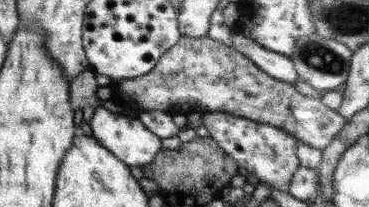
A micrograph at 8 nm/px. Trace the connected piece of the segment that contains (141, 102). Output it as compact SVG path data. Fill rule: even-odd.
M207 35L197 38L180 36L150 72L126 82L111 81L109 87L114 90L114 95L106 104L115 109L128 107L137 112L161 111L171 115L230 113L234 117L284 129L298 142L320 150L334 139L348 120L328 109L320 99L302 96L290 83L268 76L249 58Z

